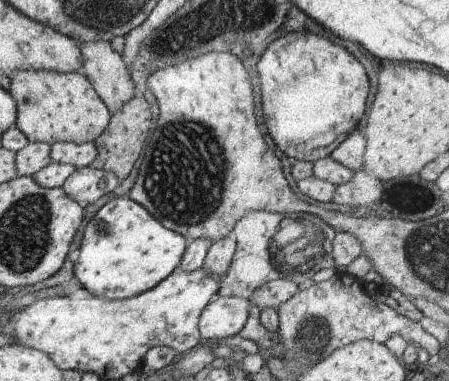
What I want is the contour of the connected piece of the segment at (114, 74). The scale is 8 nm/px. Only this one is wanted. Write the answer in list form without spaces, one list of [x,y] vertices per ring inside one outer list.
[[[108,41],[79,43],[79,49],[83,55],[81,73],[91,82],[111,115],[115,115],[139,94],[122,54]]]

